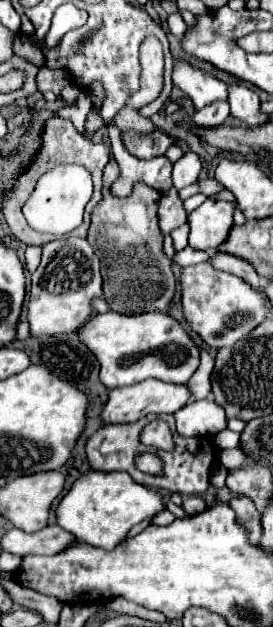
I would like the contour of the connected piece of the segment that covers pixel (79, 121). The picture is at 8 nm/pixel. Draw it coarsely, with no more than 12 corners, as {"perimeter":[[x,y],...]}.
{"perimeter":[[88,92],[78,96],[74,106],[56,112],[71,120],[77,131],[85,130],[85,120],[93,104]]}

